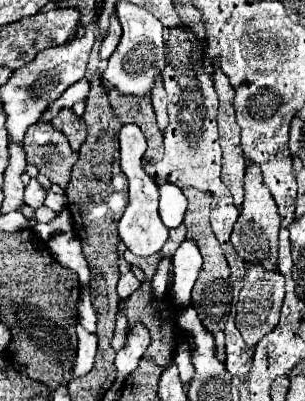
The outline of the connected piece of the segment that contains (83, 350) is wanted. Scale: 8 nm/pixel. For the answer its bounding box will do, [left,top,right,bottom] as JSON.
[73,325,98,377]

